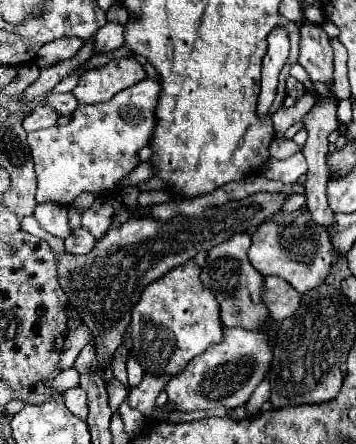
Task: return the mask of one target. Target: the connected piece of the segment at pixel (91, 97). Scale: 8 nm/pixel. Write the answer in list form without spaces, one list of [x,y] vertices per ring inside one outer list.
[[[112,59],[102,67],[86,71],[72,93],[80,103],[86,105],[104,103],[110,101],[118,91],[140,83],[144,77],[146,71],[136,59]]]

